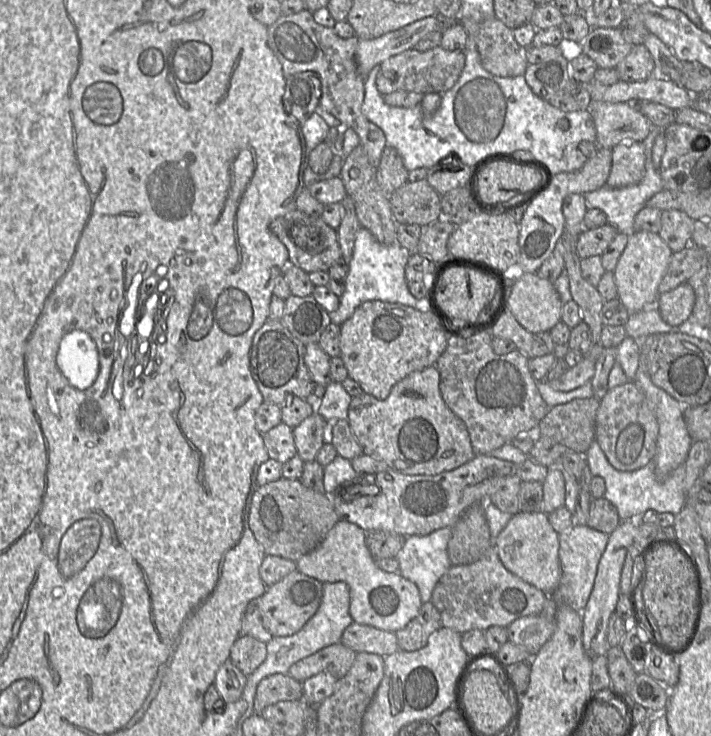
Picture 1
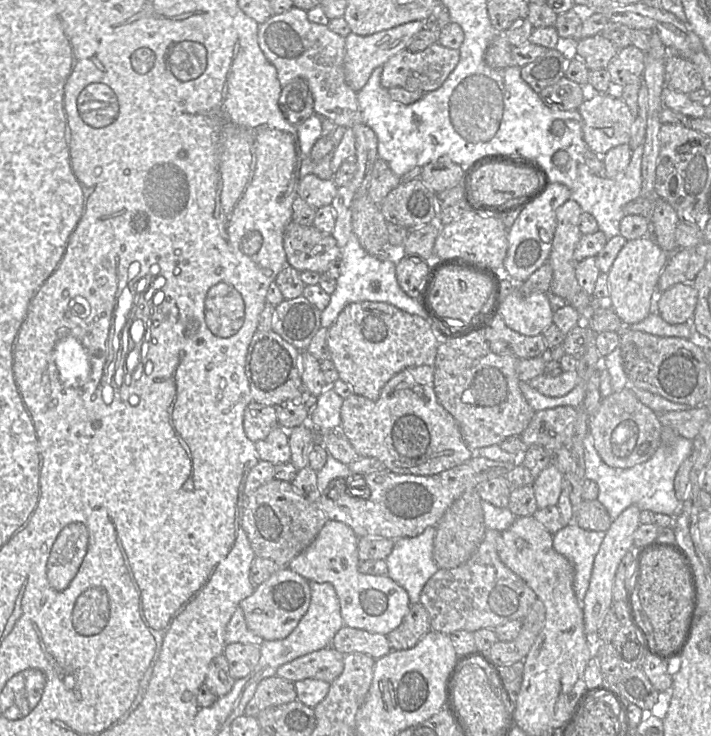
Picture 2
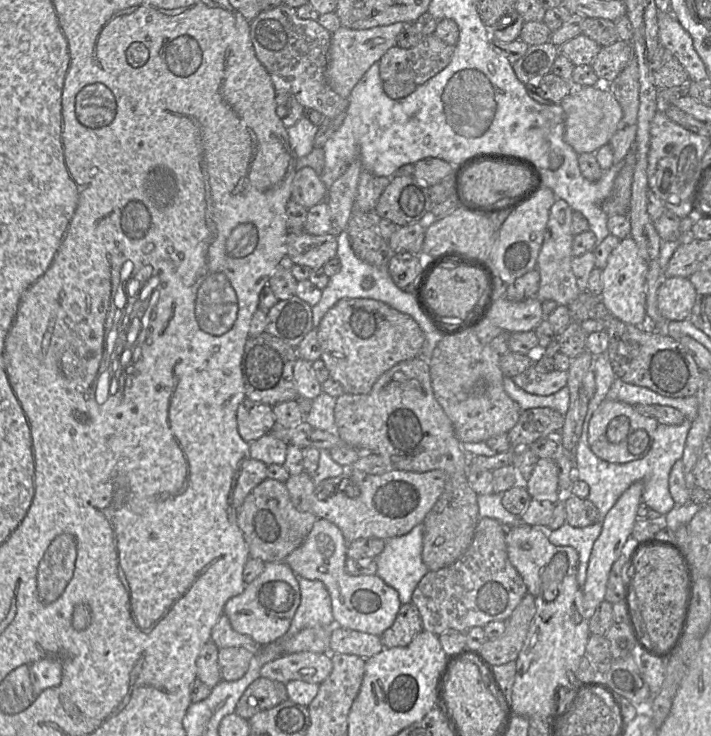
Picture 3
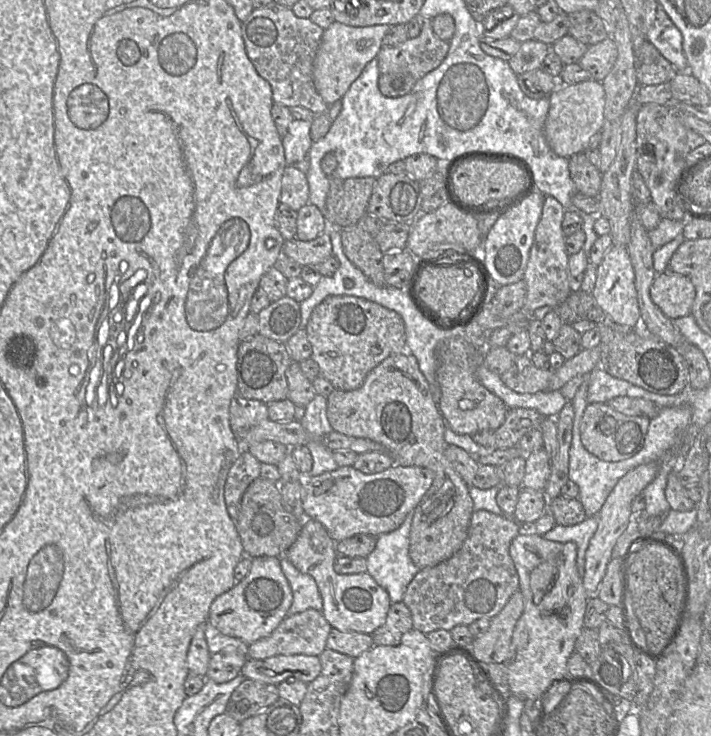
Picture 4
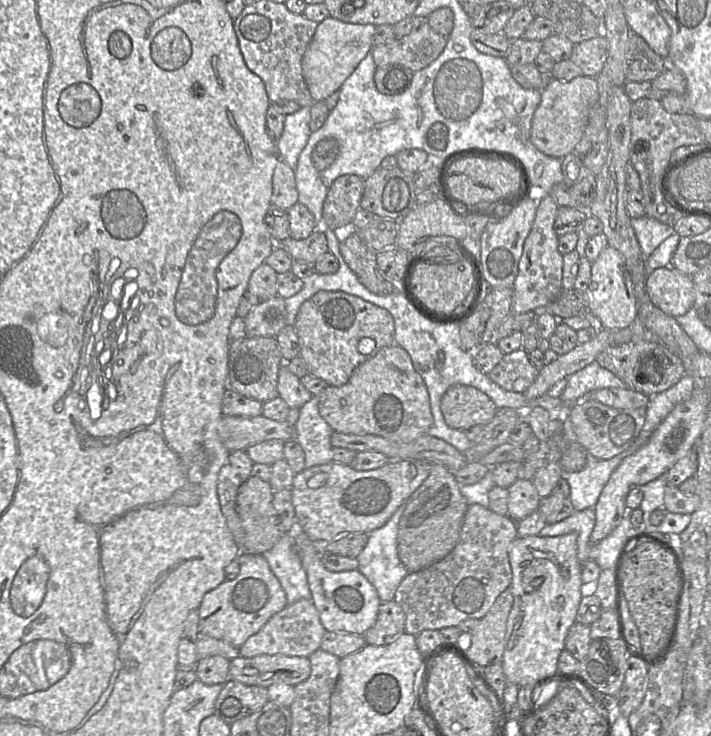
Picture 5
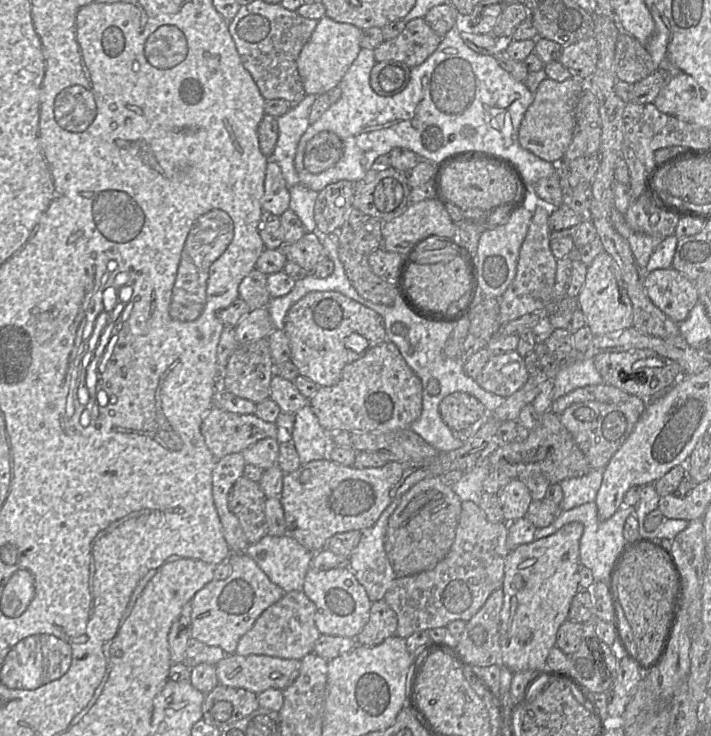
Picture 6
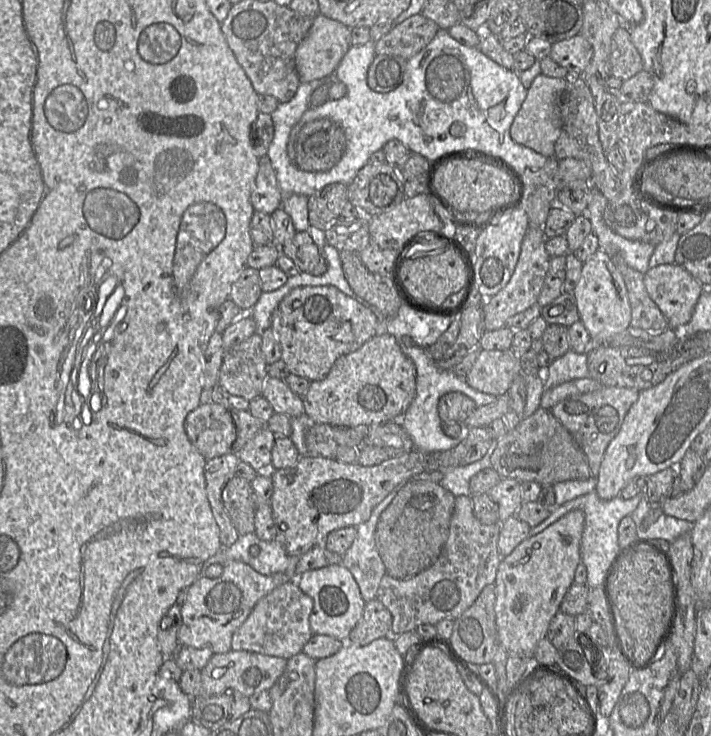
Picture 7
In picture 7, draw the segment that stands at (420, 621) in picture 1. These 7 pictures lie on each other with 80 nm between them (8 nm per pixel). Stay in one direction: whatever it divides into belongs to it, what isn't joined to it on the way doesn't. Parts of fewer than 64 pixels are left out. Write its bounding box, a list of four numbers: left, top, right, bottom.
[347,598,392,645]

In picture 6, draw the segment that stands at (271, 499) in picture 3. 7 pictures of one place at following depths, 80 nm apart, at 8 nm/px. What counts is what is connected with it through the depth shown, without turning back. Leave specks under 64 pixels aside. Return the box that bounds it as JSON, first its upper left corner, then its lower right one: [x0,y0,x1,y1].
[228,476,267,544]

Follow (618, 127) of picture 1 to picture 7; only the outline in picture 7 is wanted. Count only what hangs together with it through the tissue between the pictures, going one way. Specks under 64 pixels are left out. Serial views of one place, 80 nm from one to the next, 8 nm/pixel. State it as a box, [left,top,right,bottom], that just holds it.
[510,74,570,157]

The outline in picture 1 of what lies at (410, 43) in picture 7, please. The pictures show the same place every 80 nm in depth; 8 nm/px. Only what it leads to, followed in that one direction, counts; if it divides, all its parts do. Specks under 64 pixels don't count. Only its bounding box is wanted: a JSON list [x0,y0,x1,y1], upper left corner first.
[376,45,465,95]

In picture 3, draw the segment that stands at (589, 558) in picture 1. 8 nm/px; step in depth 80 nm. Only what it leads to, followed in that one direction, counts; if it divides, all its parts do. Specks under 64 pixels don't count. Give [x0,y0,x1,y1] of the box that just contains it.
[547,523,602,588]

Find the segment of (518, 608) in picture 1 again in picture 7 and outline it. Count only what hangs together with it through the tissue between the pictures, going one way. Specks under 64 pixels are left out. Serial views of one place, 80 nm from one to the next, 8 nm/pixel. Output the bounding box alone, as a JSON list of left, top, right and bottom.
[376,497,503,637]

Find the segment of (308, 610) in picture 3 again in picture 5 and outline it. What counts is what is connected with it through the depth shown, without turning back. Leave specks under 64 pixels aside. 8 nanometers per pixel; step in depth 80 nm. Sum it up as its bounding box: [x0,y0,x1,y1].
[262,534,312,605]

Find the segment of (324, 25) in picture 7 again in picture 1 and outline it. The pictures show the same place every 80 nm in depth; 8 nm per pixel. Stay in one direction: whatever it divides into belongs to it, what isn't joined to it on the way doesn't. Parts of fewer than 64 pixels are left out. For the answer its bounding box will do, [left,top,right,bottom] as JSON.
[355,16,439,78]

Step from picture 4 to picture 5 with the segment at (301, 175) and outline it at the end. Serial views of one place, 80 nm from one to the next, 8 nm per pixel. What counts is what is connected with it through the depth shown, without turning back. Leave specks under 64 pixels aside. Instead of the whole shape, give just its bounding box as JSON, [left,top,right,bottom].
[271,160,298,209]

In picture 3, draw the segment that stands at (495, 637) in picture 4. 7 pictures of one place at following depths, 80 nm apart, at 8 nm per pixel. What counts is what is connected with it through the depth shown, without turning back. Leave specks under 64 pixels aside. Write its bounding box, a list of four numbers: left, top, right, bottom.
[475,593,535,665]

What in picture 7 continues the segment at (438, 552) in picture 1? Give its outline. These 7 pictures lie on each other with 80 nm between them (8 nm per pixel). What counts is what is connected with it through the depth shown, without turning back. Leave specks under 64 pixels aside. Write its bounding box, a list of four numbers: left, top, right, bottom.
[341,490,398,602]

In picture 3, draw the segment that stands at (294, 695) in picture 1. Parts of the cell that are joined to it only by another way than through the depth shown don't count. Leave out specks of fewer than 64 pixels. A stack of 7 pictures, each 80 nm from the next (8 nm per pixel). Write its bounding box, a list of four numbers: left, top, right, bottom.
[234,677,287,720]

